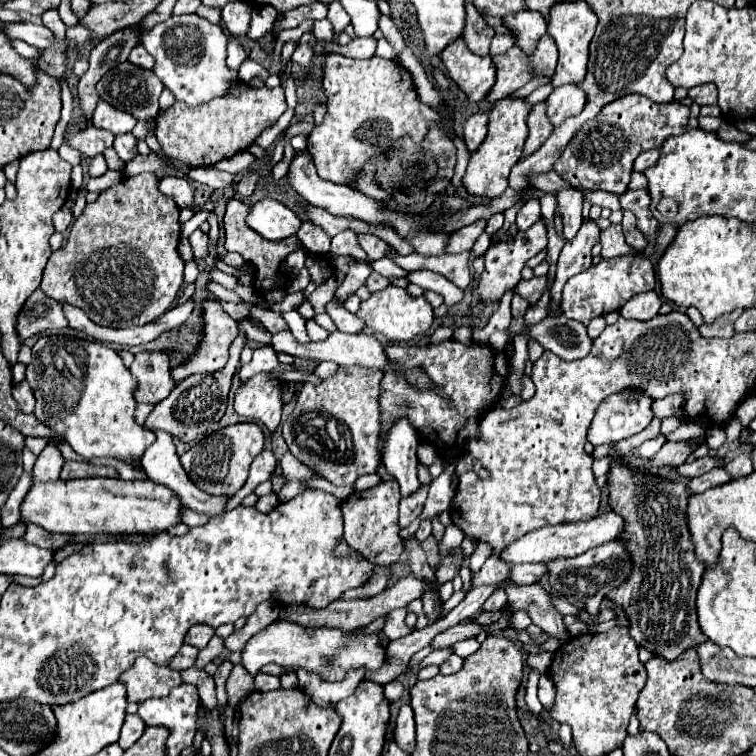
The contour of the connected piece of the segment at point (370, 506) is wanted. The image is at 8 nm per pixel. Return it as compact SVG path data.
M392 479L392 481L382 481L382 485L376 485L368 491L356 491L342 501L344 539L348 539L348 545L360 551L362 557L366 557L370 563L394 565L396 561L400 561L400 555L404 551L400 539L400 525L398 525L400 497L402 497L400 485L398 481Z

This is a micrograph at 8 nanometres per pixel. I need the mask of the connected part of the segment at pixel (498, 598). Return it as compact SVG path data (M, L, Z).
M498 587L486 601L484 601L484 605L482 605L482 609L484 611L500 611L504 605L506 605L506 597L504 597L504 589L502 587Z

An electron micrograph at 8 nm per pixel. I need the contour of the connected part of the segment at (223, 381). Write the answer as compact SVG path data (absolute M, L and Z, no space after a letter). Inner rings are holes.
M239 326L239 333L236 339L231 343L229 348L229 359L224 369L216 371L216 373L206 373L206 375L188 375L184 381L180 381L170 397L166 397L164 401L160 401L154 411L148 415L146 419L146 427L148 429L162 429L166 433L170 433L172 437L188 443L194 441L198 435L202 435L208 427L212 427L216 421L222 419L224 411L226 411L226 401L228 401L228 391L232 385L232 375L238 367L238 357L244 347L246 333Z

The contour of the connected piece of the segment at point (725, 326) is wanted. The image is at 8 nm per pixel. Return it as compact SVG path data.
M738 308L732 313L722 315L713 323L702 323L700 333L704 337L732 337L732 333L735 334L734 323L743 311L743 309Z

